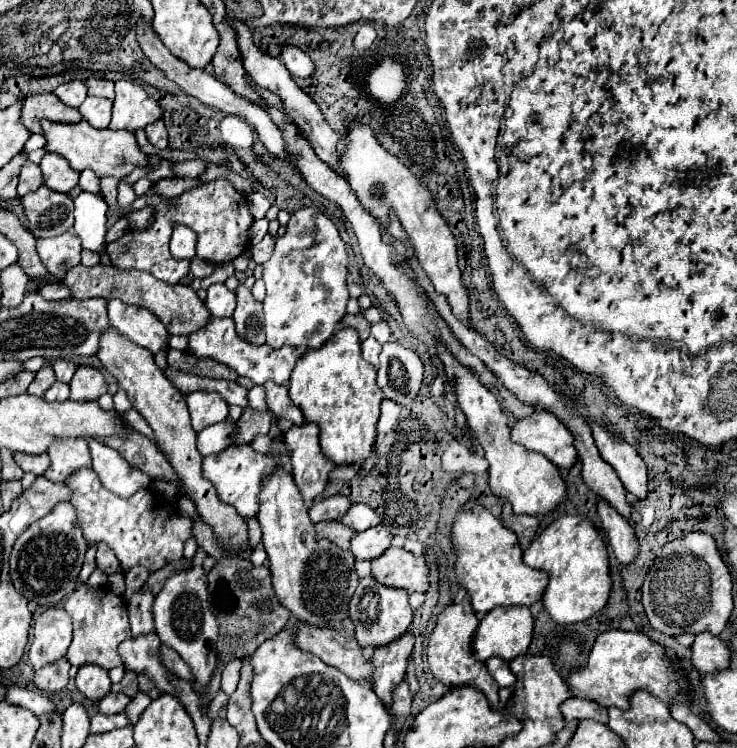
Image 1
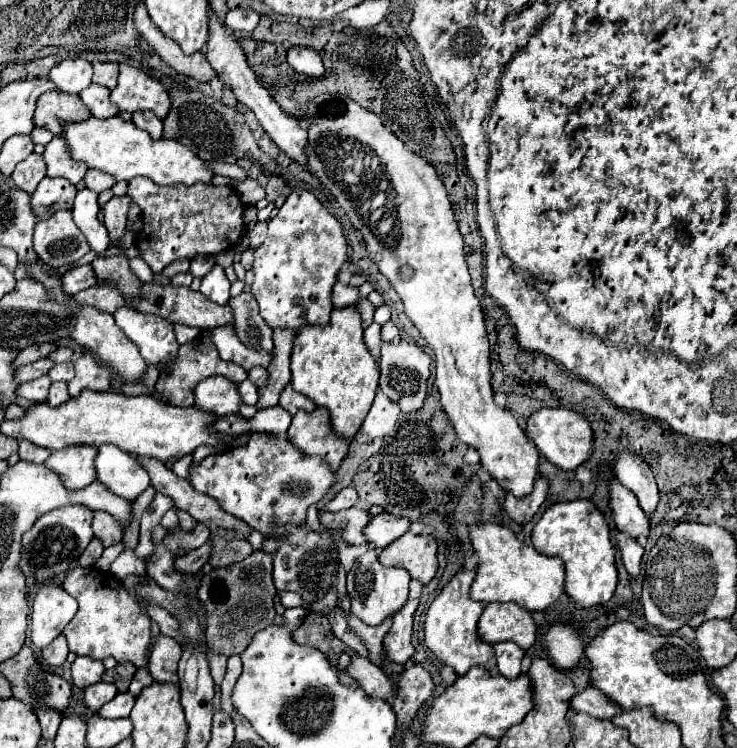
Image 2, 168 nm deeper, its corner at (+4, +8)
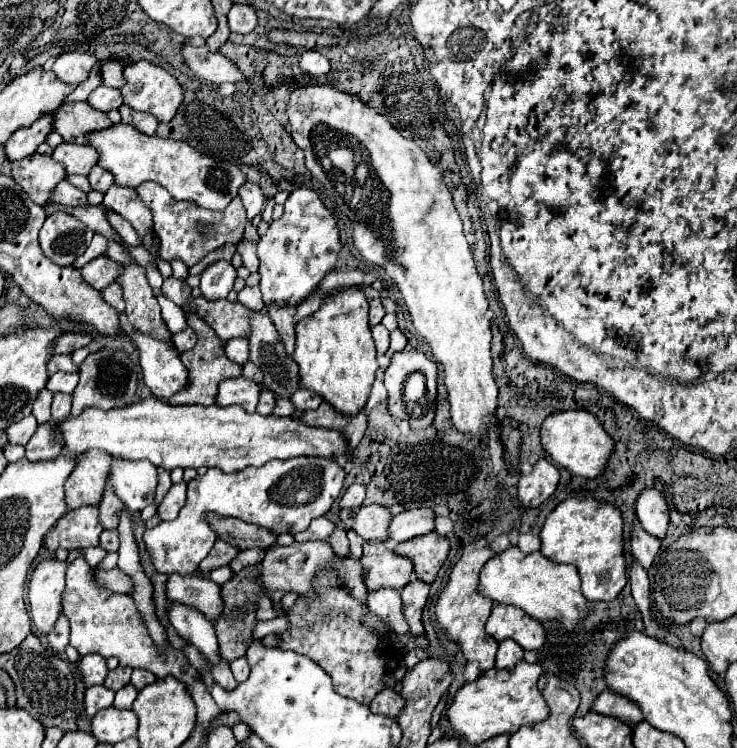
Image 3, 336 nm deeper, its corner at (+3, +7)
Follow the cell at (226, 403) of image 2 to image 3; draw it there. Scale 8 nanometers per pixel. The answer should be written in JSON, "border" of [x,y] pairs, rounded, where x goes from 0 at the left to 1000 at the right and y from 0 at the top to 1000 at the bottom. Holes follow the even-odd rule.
{"border":[[[330,503],[303,508],[297,513],[297,524],[294,524],[292,537],[297,543],[324,540],[324,543],[330,543],[332,551],[343,553],[349,537],[351,537],[351,521],[354,521],[354,516],[349,516],[343,508],[335,508]]]}

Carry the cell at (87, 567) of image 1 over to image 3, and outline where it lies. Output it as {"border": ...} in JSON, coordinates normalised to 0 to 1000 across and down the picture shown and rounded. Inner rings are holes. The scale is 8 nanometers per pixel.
{"border":[[[140,709],[134,717],[134,730],[145,738],[159,738],[161,735],[161,719],[159,719],[159,709]]]}

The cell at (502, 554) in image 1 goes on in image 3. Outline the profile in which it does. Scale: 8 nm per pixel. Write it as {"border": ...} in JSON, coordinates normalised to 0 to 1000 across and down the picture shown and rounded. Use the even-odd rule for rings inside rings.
{"border":[[[701,730],[674,738],[655,757],[650,767],[650,791],[669,805],[701,810],[726,829],[761,829],[769,842],[777,842],[796,818],[796,802],[788,794],[788,775],[780,757],[742,749],[734,738],[710,741]]]}

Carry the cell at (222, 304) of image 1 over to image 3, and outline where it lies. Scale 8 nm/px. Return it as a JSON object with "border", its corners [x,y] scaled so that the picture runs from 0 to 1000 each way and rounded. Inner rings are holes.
{"border":[[[297,348],[292,353],[284,353],[273,364],[273,390],[278,401],[300,401],[308,398],[308,393],[316,388],[316,374],[322,372],[319,358],[313,350]]]}

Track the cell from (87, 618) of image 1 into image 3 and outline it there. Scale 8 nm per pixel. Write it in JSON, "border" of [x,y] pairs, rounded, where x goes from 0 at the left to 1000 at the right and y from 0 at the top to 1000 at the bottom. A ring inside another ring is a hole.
{"border":[[[104,746],[91,757],[88,767],[88,791],[85,791],[85,818],[96,834],[96,864],[110,874],[137,874],[141,880],[161,880],[164,890],[175,893],[194,893],[208,898],[213,906],[237,904],[240,909],[256,914],[256,925],[262,930],[262,939],[267,944],[267,965],[278,979],[284,979],[284,965],[300,955],[292,936],[281,925],[278,914],[270,909],[270,898],[256,890],[254,880],[246,869],[232,869],[229,874],[216,874],[216,869],[208,864],[197,832],[191,829],[191,818],[186,818],[186,810],[178,797],[156,794],[140,786],[132,773],[129,762],[115,751],[115,746]]]}

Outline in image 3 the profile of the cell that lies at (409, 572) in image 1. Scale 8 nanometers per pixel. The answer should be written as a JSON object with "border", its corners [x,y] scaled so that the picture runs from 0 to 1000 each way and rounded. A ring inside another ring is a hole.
{"border":[[[582,711],[577,717],[539,727],[536,741],[555,746],[563,757],[566,773],[577,781],[585,781],[609,741],[609,725],[593,711]]]}

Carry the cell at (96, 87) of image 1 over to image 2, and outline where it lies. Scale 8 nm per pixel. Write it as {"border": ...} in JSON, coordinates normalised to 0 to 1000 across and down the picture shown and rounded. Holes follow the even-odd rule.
{"border":[[[125,84],[128,87],[128,103],[125,111],[141,114],[147,119],[157,116],[157,106],[160,106],[160,84]]]}

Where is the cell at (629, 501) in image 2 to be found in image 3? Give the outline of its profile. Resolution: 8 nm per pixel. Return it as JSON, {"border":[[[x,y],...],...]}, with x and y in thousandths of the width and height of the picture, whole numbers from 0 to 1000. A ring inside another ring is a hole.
{"border":[[[859,693],[859,706],[856,706],[856,738],[859,743],[872,754],[872,759],[881,759],[891,735],[894,735],[897,722],[889,717],[881,717],[864,693]]]}

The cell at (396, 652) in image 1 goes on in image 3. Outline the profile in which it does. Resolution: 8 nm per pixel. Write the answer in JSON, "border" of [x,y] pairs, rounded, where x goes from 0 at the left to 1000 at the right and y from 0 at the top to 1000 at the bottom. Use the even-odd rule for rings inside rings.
{"border":[[[560,775],[555,778],[547,789],[544,789],[544,799],[547,799],[547,821],[550,829],[555,834],[555,848],[560,853],[574,848],[574,834],[571,834],[571,821],[577,813],[582,797],[582,781],[571,778],[571,775]]]}

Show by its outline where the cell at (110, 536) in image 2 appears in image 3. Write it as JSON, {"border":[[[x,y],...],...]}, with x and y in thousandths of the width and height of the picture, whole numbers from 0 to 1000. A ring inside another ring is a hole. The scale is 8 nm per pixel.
{"border":[[[145,652],[145,655],[140,658],[137,674],[134,674],[134,695],[137,695],[137,703],[140,703],[142,709],[159,706],[164,679],[167,679],[167,671],[153,660],[151,652]]]}

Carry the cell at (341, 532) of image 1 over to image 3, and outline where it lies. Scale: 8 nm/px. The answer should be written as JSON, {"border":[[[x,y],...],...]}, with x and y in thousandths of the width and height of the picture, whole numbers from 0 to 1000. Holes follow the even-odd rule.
{"border":[[[501,674],[501,676],[471,679],[471,682],[463,682],[460,695],[468,706],[482,709],[495,725],[501,725],[501,722],[517,722],[517,725],[528,722],[525,703],[528,703],[531,687],[522,676]]]}

